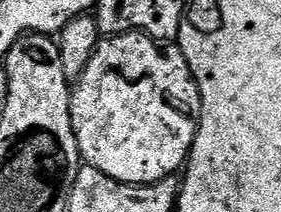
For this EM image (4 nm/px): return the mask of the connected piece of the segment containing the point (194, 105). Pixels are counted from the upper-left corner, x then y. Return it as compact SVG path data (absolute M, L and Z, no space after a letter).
M128 31L125 35L111 35L102 38L91 57L91 61L87 63L87 69L82 73L80 79L76 80L71 91L69 104L71 105L71 121L75 129L77 144L81 150L82 160L88 166L99 169L99 173L107 173L107 177L120 183L157 183L161 179L176 176L186 166L189 151L197 136L197 125L201 118L201 90L197 87L197 82L193 80L193 74L183 57L180 46L162 45L158 40L149 35L143 35L139 31Z

